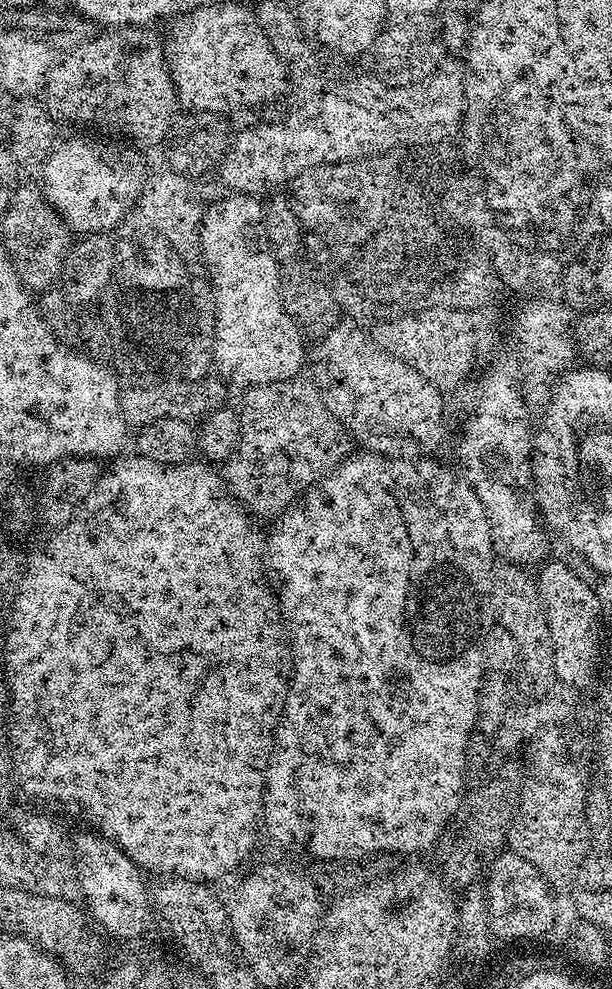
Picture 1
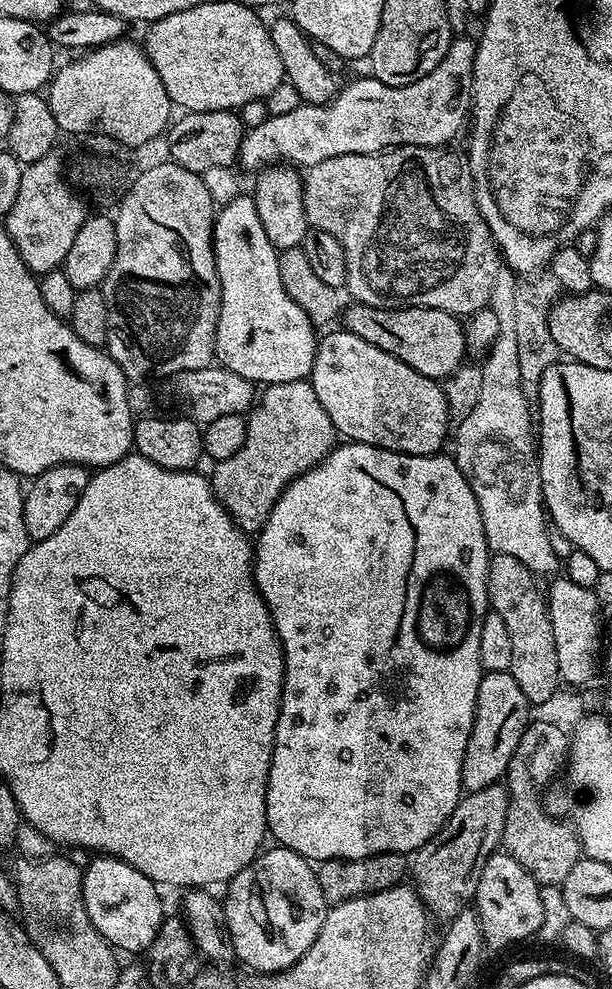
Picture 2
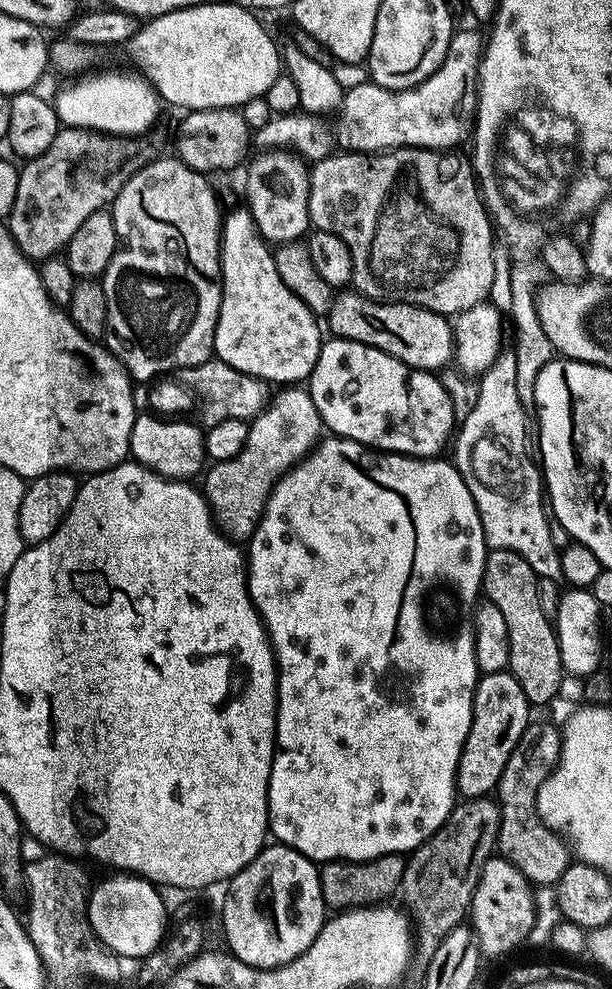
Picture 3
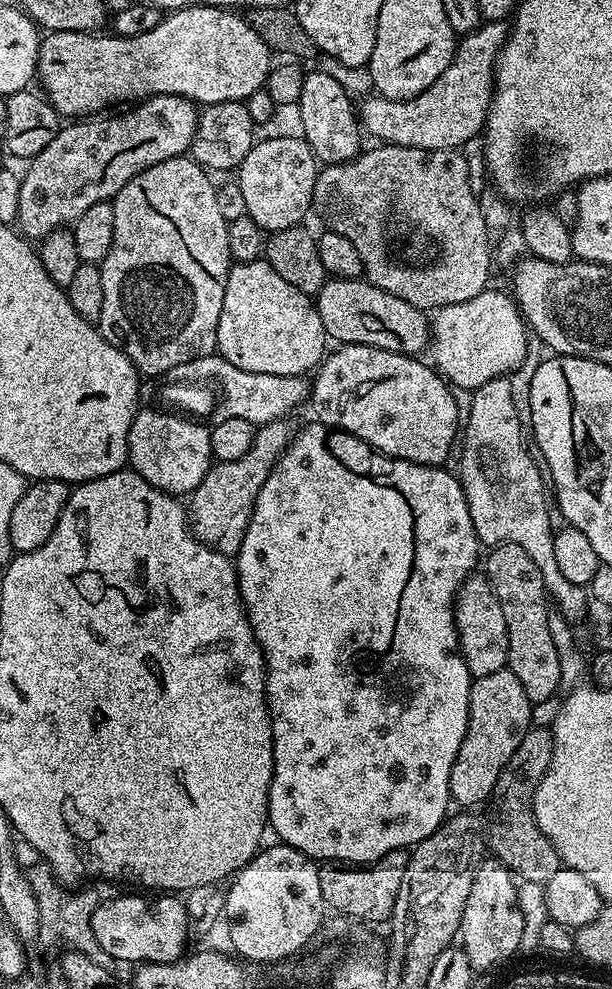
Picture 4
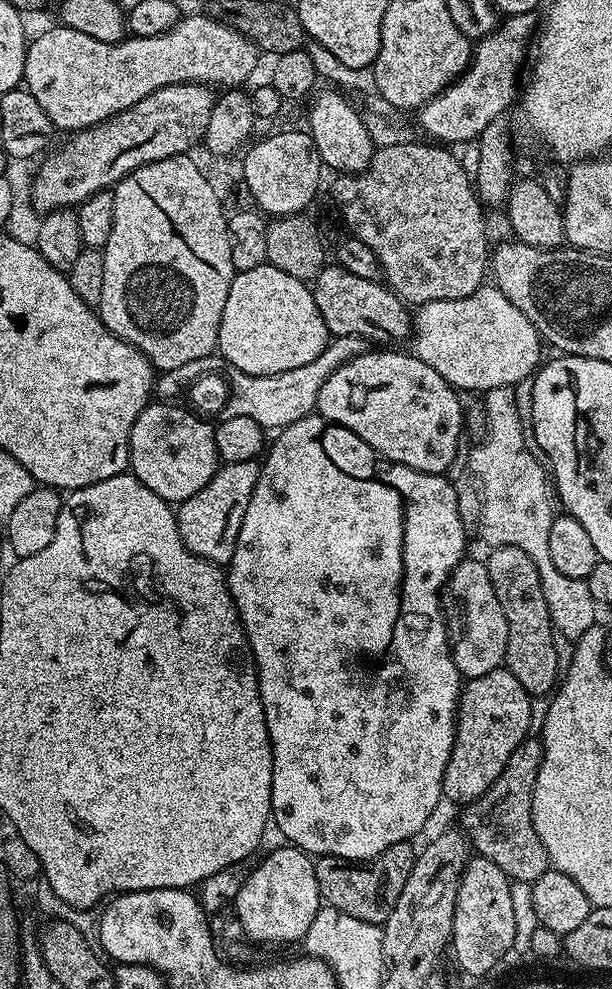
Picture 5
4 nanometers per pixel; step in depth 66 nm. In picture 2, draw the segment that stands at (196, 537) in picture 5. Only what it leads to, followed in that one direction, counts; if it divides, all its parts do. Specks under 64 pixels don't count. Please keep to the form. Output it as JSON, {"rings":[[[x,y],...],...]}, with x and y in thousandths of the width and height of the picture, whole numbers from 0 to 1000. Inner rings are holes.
{"rings":[[[502,383],[436,389],[402,424],[402,447],[395,447],[389,459],[351,466],[343,488],[346,498],[387,534],[400,540],[418,540],[466,491],[523,468],[551,448],[552,438]]]}

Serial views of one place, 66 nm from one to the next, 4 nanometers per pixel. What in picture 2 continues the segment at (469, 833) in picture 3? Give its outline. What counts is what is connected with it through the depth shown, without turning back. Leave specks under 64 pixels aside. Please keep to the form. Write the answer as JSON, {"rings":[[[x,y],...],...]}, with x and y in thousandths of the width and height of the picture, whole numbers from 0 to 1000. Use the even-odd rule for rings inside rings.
{"rings":[[[822,792],[766,801],[745,814],[730,831],[680,858],[670,870],[670,894],[708,927],[721,926],[725,932],[737,932],[773,913],[788,876],[794,876],[804,862],[819,856],[828,822],[830,798]]]}

